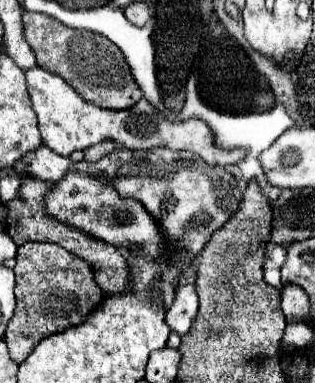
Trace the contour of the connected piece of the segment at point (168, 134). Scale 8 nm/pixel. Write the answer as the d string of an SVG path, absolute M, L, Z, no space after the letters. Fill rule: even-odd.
M34 68L26 72L28 92L38 114L38 126L44 144L60 156L70 156L74 150L86 150L102 140L116 140L124 148L144 150L144 148L170 148L170 150L190 150L202 156L210 166L232 166L246 158L246 148L224 150L214 144L210 126L200 118L188 118L180 122L166 120L146 98L134 104L130 110L104 110L82 100L72 86L68 86L58 74Z

